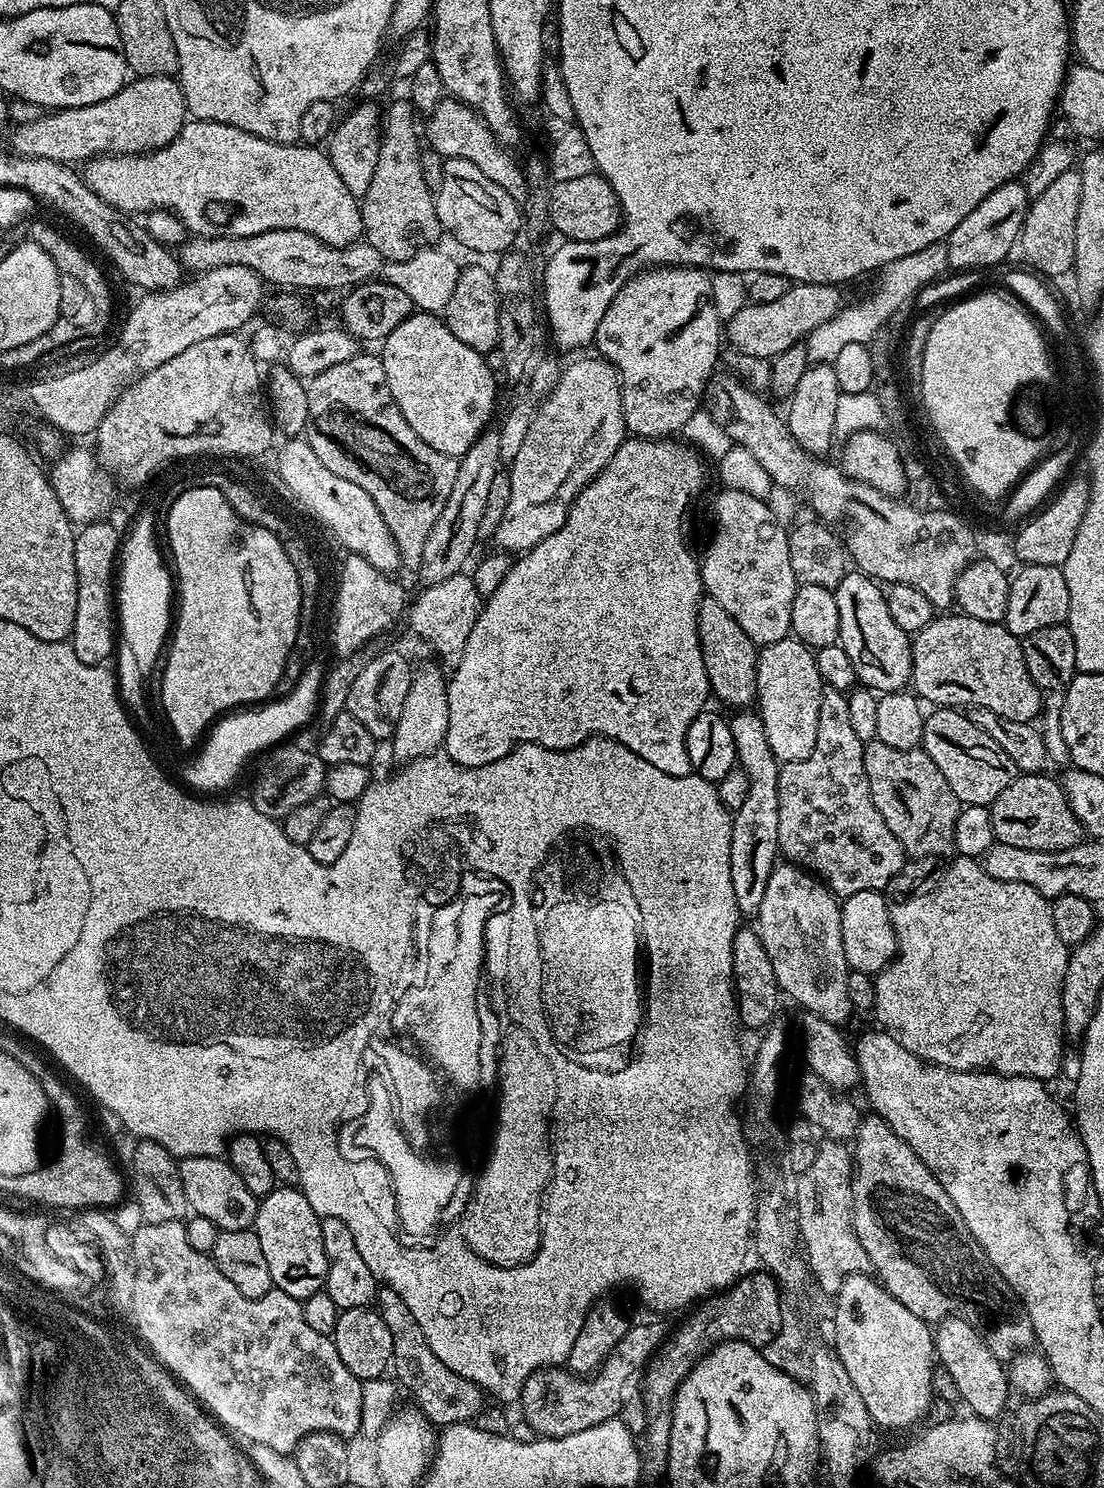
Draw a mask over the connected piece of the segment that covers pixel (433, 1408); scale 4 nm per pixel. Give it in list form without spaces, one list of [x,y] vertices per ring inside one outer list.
[[[387,1286],[377,1289],[377,1311],[386,1322],[387,1329],[390,1330],[391,1341],[393,1342],[393,1352],[391,1367],[395,1370],[395,1379],[399,1387],[404,1388],[412,1395],[415,1407],[423,1413],[427,1420],[434,1426],[448,1425],[448,1404],[456,1404],[456,1380],[458,1374],[430,1350],[418,1322],[414,1322],[414,1314],[406,1306],[402,1298],[398,1297],[396,1291]]]

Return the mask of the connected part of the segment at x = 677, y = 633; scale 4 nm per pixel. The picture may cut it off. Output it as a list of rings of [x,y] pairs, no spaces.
[[[625,438],[618,446],[616,453],[610,458],[608,465],[578,493],[563,526],[554,534],[547,536],[542,542],[538,542],[538,546],[534,546],[529,552],[523,553],[513,563],[512,568],[506,574],[506,578],[502,578],[502,584],[498,586],[498,590],[494,590],[494,594],[483,601],[478,622],[474,622],[474,630],[470,630],[470,638],[466,642],[466,650],[462,654],[462,658],[451,669],[450,679],[448,680],[450,722],[444,735],[442,748],[453,762],[466,766],[467,768],[477,768],[478,766],[486,766],[495,760],[500,760],[508,755],[517,744],[541,744],[543,748],[565,749],[578,747],[582,741],[588,739],[590,736],[607,736],[609,740],[617,740],[622,746],[634,750],[634,754],[646,758],[646,762],[650,762],[650,766],[658,766],[658,770],[662,770],[666,774],[670,774],[671,776],[687,776],[692,772],[690,758],[686,754],[686,730],[690,730],[690,722],[694,722],[697,714],[705,711],[707,704],[704,703],[710,700],[710,689],[708,679],[706,678],[706,666],[702,662],[702,650],[700,649],[698,630],[696,629],[700,602],[706,596],[704,579],[700,577],[702,560],[699,555],[695,556],[692,553],[692,544],[688,541],[688,535],[692,532],[692,503],[699,498],[700,491],[703,490],[704,483],[708,480],[708,468],[704,465],[706,463],[705,457],[695,447],[689,446],[684,442],[681,443],[679,444],[676,438]]]

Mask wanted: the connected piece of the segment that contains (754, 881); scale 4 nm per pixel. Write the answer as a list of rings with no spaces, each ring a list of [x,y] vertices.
[[[740,710],[731,717],[736,763],[750,782],[746,802],[735,809],[730,834],[730,882],[734,882],[734,902],[741,917],[759,917],[766,882],[778,863],[778,774],[780,764],[766,742],[766,730],[759,715],[752,710]]]

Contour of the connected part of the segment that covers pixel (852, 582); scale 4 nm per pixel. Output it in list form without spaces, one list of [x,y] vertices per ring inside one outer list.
[[[852,570],[834,591],[838,602],[838,643],[846,650],[846,658],[850,658],[857,681],[876,694],[907,689],[912,679],[912,640],[890,618],[885,589],[871,576]]]

